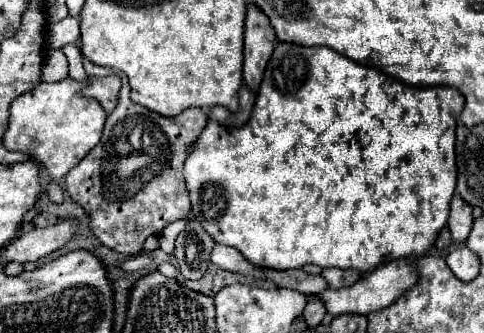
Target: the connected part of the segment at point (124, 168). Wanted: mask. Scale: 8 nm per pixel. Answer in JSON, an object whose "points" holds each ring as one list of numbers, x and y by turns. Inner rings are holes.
{"points":[[83,58,83,65,88,77,100,77,100,74,117,74,122,80,121,95,115,111,107,117,105,131,97,147,69,171,67,179,67,193,73,201,77,201,89,213,89,227,93,235,105,247,123,253,123,255,137,255,143,251,143,243,151,235,159,235,165,225,185,217,191,211,191,201,185,189,181,167,189,155,191,145,197,141,201,131,207,125,207,113,203,109,189,109,177,117,161,117,145,109,143,105,133,103,129,96,130,86,127,76,112,68,97,66]]}

